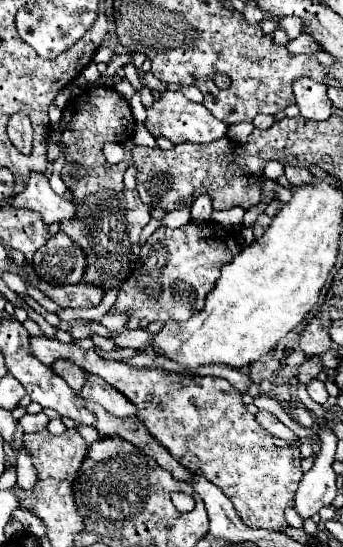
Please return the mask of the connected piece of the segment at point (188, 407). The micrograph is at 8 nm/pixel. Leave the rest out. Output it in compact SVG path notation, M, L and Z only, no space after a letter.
M31 336L29 352L45 366L51 366L59 358L69 358L115 386L137 406L137 418L169 450L169 454L187 470L191 468L195 474L201 474L219 486L249 528L287 528L283 512L293 506L293 496L303 476L299 448L277 448L273 436L245 410L241 392L227 380L213 376L185 378L161 368L137 368L127 362L111 362L101 358L95 350L63 344L45 336Z

